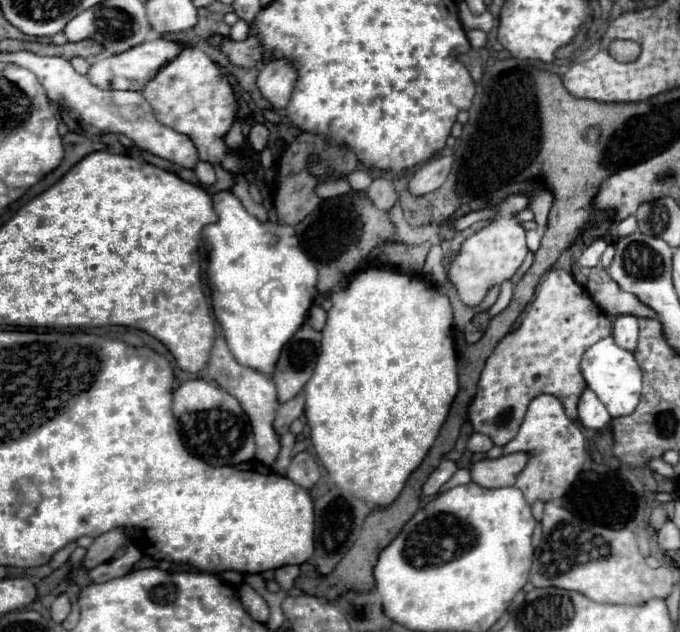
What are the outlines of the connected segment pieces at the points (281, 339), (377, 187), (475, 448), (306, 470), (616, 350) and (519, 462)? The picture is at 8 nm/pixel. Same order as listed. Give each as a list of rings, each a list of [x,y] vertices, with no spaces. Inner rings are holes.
[[[231,191],[215,193],[213,205],[219,219],[203,229],[203,239],[209,247],[209,285],[215,317],[223,327],[233,357],[249,369],[263,375],[273,375],[283,345],[305,323],[305,317],[313,305],[313,297],[317,293],[317,267],[301,249],[293,227],[257,221],[245,211],[241,201]]]
[[[385,177],[381,179],[375,179],[369,189],[367,189],[367,197],[371,199],[371,203],[379,209],[379,211],[385,211],[389,213],[393,209],[393,205],[397,203],[397,193],[393,189],[393,183]]]
[[[473,433],[471,439],[467,441],[467,449],[473,453],[487,453],[491,447],[493,447],[493,441],[481,433]]]
[[[307,451],[297,453],[297,455],[293,457],[289,469],[287,469],[287,477],[289,477],[293,483],[297,483],[297,485],[301,485],[301,487],[305,487],[305,489],[311,489],[311,487],[319,481],[319,475],[321,475],[321,473],[319,473],[319,465],[315,463],[313,455],[307,453]]]
[[[605,337],[591,345],[581,361],[581,373],[587,381],[587,387],[595,391],[599,401],[607,407],[611,417],[623,417],[633,413],[641,395],[641,369],[631,351],[621,349],[613,337]]]
[[[511,453],[499,459],[483,459],[471,467],[471,477],[477,485],[485,485],[489,489],[495,487],[511,487],[515,485],[517,475],[527,467],[529,453]]]

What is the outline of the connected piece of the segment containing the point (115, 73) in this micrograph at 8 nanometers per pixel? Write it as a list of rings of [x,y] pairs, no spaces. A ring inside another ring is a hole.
[[[153,39],[147,43],[141,43],[121,55],[113,55],[113,57],[105,57],[97,63],[91,65],[89,69],[89,81],[93,81],[93,85],[97,85],[99,89],[133,89],[133,91],[141,91],[155,75],[161,67],[165,67],[169,61],[173,61],[181,51],[183,51],[183,43],[179,41],[169,41],[169,39]]]

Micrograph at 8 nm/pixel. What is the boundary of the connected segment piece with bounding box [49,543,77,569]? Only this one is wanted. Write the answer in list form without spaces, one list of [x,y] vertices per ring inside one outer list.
[[[69,543],[65,549],[57,551],[57,553],[51,557],[49,567],[51,567],[51,569],[59,569],[59,567],[63,567],[63,565],[69,561],[69,557],[71,557],[71,553],[73,553],[75,549],[77,549],[77,543]]]

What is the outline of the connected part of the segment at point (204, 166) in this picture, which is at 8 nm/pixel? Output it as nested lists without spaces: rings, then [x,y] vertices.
[[[199,161],[195,165],[195,175],[197,175],[197,179],[199,179],[201,185],[213,185],[215,183],[215,171],[213,171],[213,165],[211,163]]]

